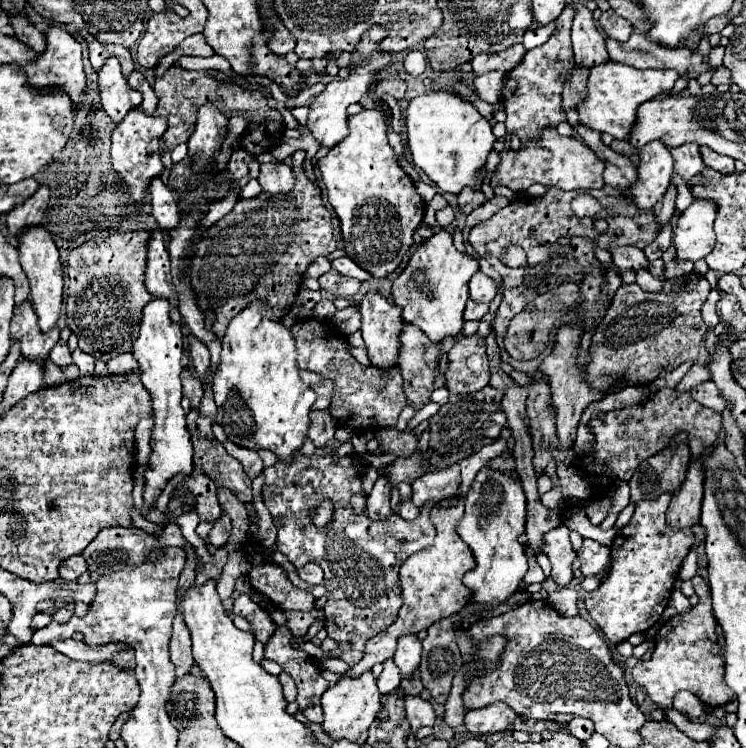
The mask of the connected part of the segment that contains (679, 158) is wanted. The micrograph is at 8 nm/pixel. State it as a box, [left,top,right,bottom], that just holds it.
[670,144,706,184]

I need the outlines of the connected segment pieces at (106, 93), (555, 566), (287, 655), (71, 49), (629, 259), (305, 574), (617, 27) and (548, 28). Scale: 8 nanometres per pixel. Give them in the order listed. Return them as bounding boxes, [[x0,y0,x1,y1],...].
[[98,56,142,124],[542,526,576,588],[264,626,328,722],[24,26,86,106],[610,246,650,272],[298,562,324,584],[598,10,632,42],[524,22,556,50]]

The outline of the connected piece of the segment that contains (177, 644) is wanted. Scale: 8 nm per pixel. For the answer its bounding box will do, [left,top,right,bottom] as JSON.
[170,608,194,678]

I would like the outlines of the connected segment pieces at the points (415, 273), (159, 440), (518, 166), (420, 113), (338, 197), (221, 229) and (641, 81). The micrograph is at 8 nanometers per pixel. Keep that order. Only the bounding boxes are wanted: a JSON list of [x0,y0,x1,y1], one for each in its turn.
[[392,230,478,342],[134,296,192,510],[490,130,604,190],[406,90,496,194],[318,108,426,278],[190,150,336,338],[576,62,678,140]]

